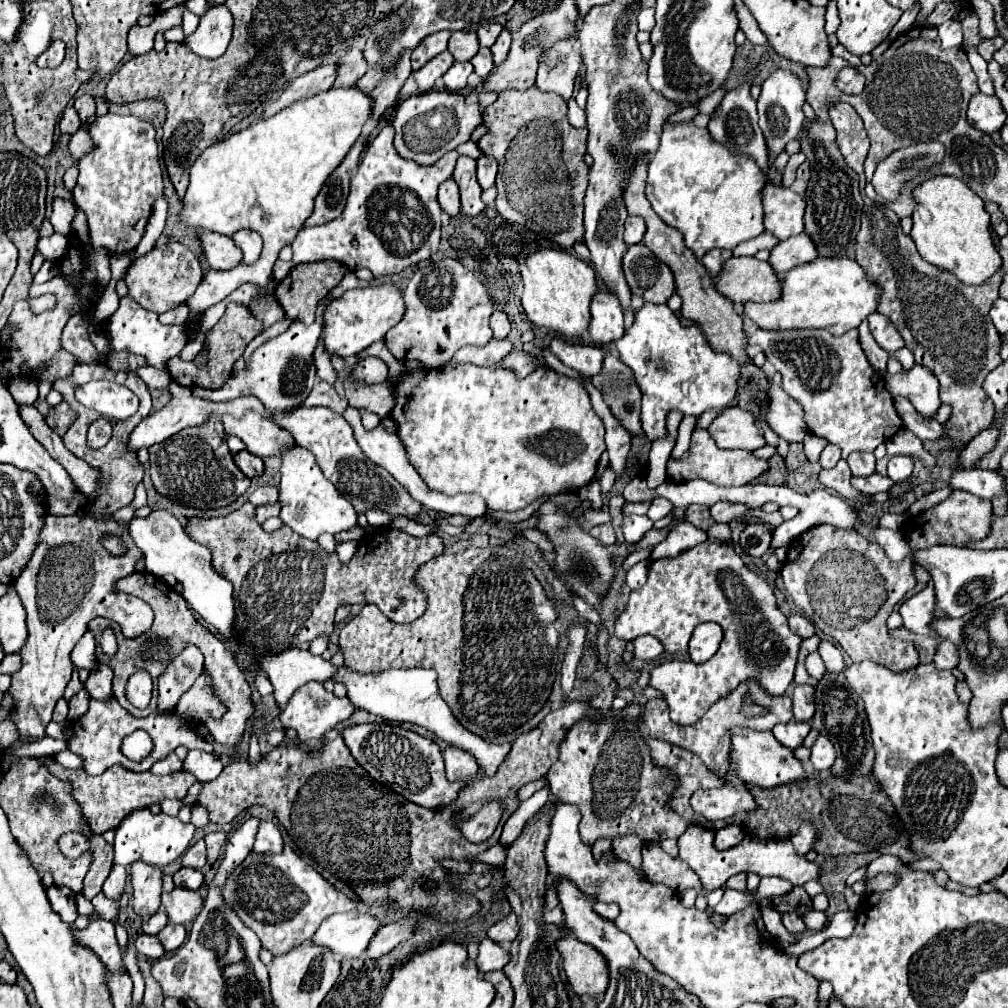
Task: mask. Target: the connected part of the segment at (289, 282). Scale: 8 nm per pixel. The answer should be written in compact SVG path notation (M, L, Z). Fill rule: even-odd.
M318 261L318 263L304 263L296 265L278 285L276 285L276 301L282 305L284 315L290 319L298 319L306 325L314 321L314 309L320 297L326 297L346 275L348 267L340 265L338 261Z

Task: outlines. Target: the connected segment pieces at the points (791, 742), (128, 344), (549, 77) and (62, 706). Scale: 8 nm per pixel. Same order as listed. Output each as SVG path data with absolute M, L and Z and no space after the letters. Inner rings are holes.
M790 721L790 723L784 723L784 725L780 723L780 725L776 725L776 727L772 729L774 737L776 737L782 745L786 745L786 747L790 747L790 749L800 747L802 741L804 741L804 737L808 735L808 731L810 731L810 725L808 725L808 723L798 723L798 721Z
M130 295L120 297L120 307L104 323L100 323L100 329L110 339L112 351L128 351L142 355L156 369L164 369L164 361L178 355L186 345L184 325L162 325L156 313L142 309Z
M566 39L552 47L550 53L542 57L542 63L538 67L535 86L541 91L558 93L564 101L570 101L574 79L578 75L580 67L580 51L574 47L576 41Z
M61 698L54 709L54 713L52 715L52 721L61 723L67 721L68 716L68 701L64 698Z

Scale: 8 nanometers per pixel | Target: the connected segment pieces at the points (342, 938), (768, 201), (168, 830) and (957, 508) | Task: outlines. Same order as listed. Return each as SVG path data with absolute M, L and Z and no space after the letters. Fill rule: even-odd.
M336 913L320 923L310 943L326 947L338 957L354 957L354 953L366 951L366 945L376 929L378 921L370 913Z
M766 177L762 189L762 205L764 205L764 231L772 233L776 239L784 241L792 235L800 235L804 231L804 209L806 201L802 195L776 185Z
M146 809L132 811L124 821L116 827L116 839L114 839L114 863L130 865L134 861L144 861L148 865L164 867L178 859L190 845L190 839L194 835L192 823L182 823L180 819L168 817L164 813L152 815Z
M952 489L948 499L942 503L934 505L930 511L924 511L918 515L918 525L920 527L906 527L906 537L908 543L914 549L926 549L932 545L966 545L972 541L980 541L988 535L990 531L990 519L992 519L992 503L984 501L968 491L962 489Z

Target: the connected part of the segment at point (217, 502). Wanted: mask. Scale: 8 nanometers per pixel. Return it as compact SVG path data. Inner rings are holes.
M208 419L200 427L188 427L164 443L156 443L148 449L152 483L158 493L178 501L182 505L198 509L216 509L230 505L248 487L250 479L234 463L234 455L228 449L224 427L218 419Z

